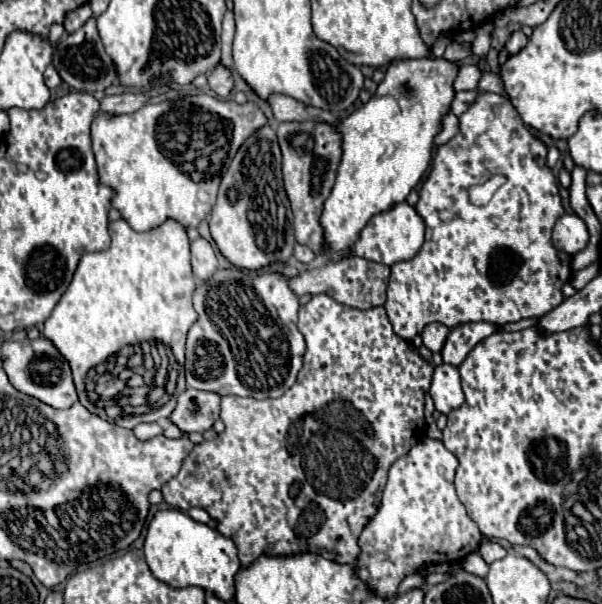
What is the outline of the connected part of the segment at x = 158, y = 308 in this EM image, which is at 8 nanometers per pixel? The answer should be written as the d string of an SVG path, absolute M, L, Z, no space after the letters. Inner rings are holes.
M118 219L110 221L108 231L112 237L110 247L104 251L82 255L72 283L68 285L66 293L44 323L44 337L50 339L68 359L80 403L86 409L94 409L94 403L90 403L84 391L86 369L100 365L122 347L132 345L132 341L160 341L162 345L168 345L172 349L178 365L184 365L186 333L190 325L198 319L198 313L192 307L194 275L190 267L190 241L186 229L182 229L178 221L164 221L162 225L158 225L158 229L138 233L124 219Z

